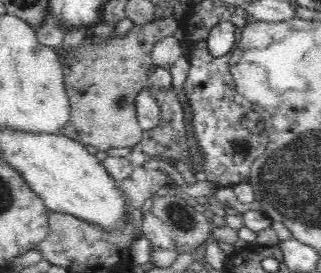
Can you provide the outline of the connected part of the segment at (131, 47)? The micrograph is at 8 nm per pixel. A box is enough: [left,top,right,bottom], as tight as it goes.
[57,16,179,151]

